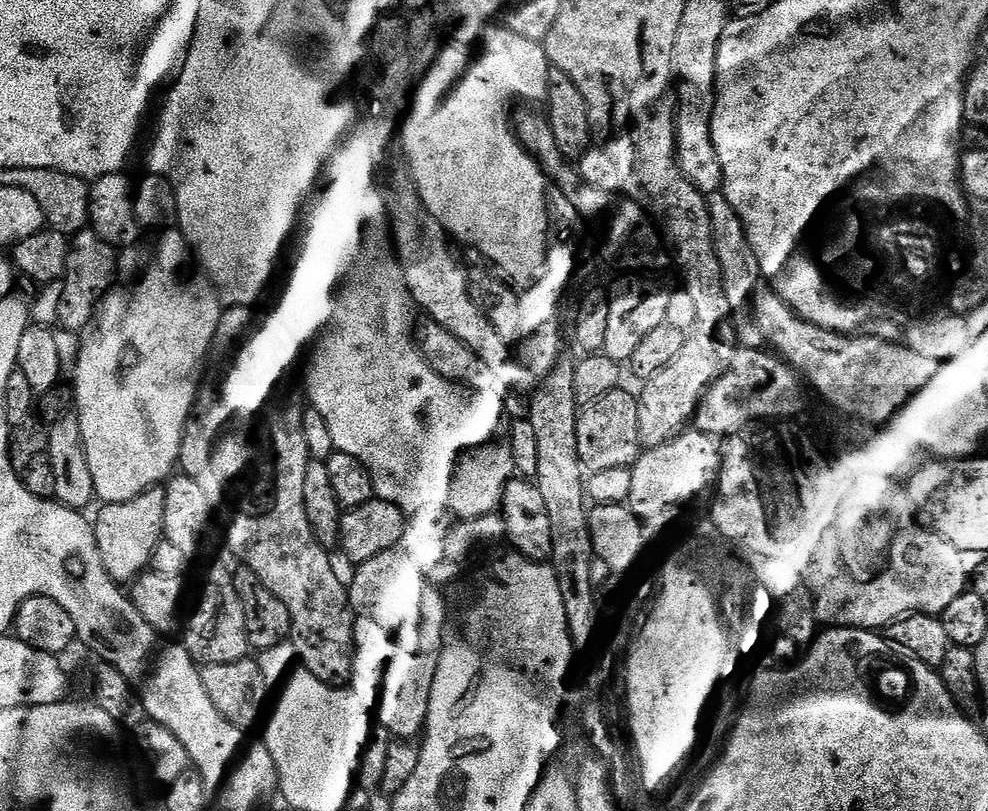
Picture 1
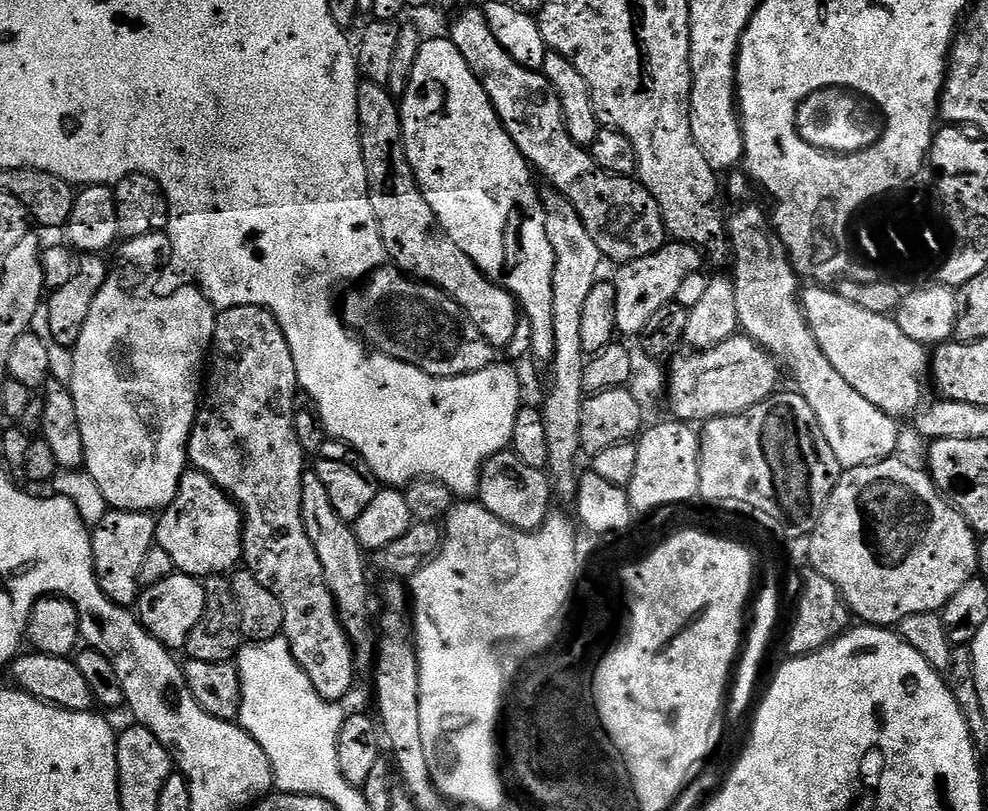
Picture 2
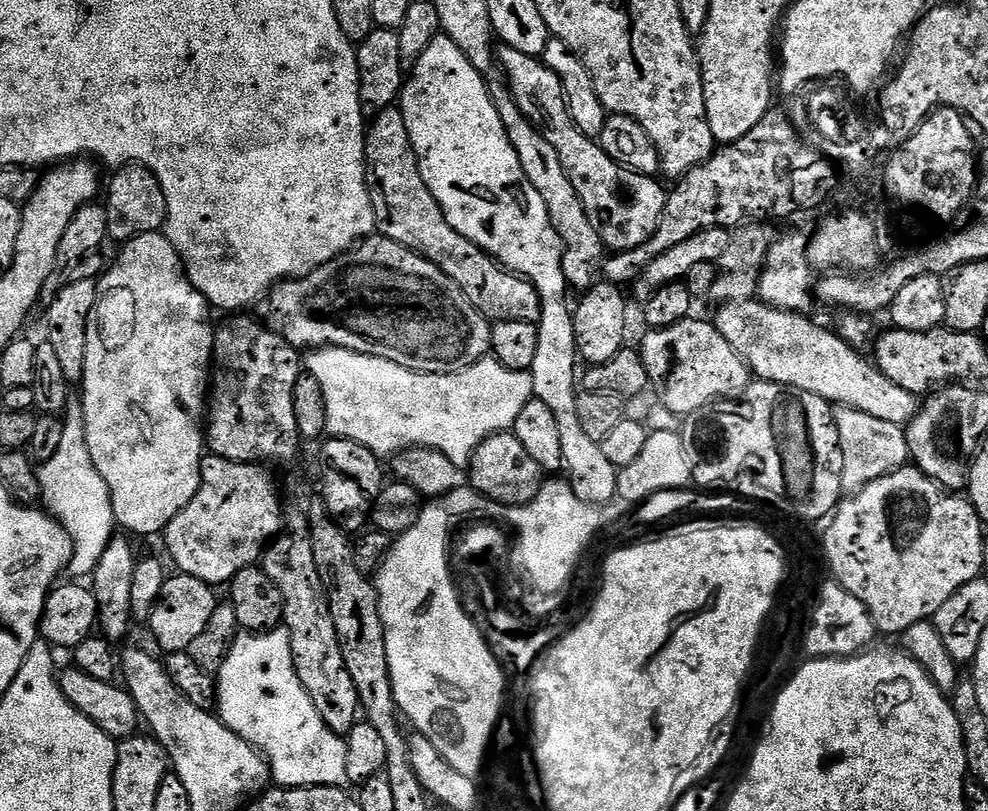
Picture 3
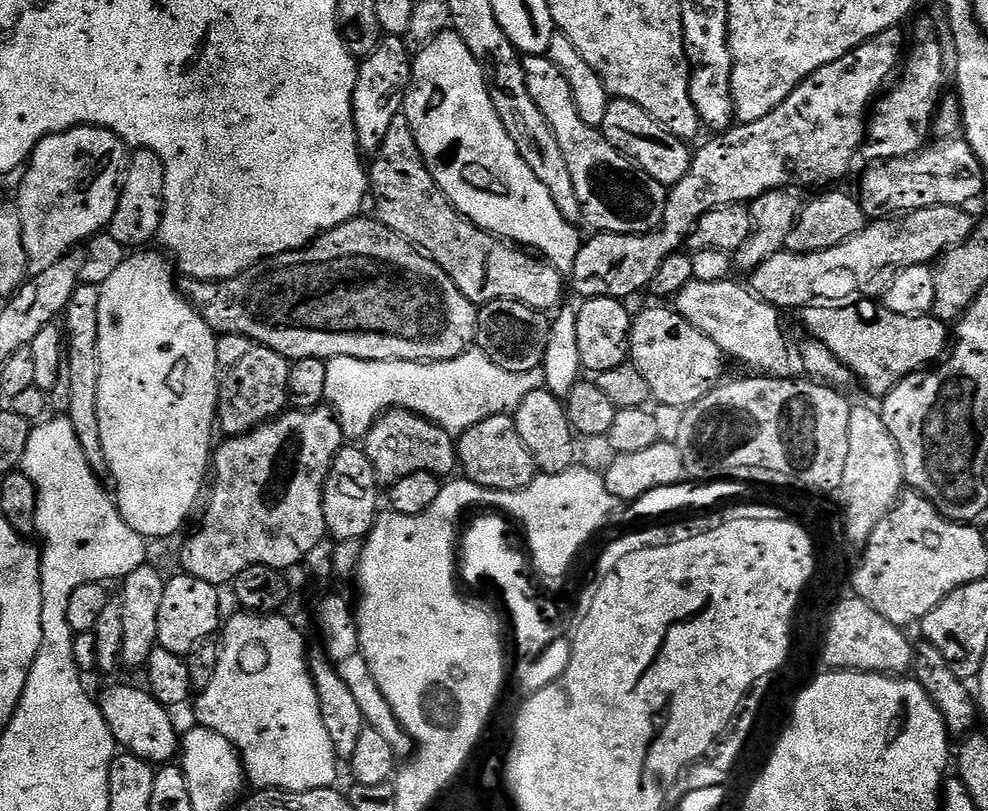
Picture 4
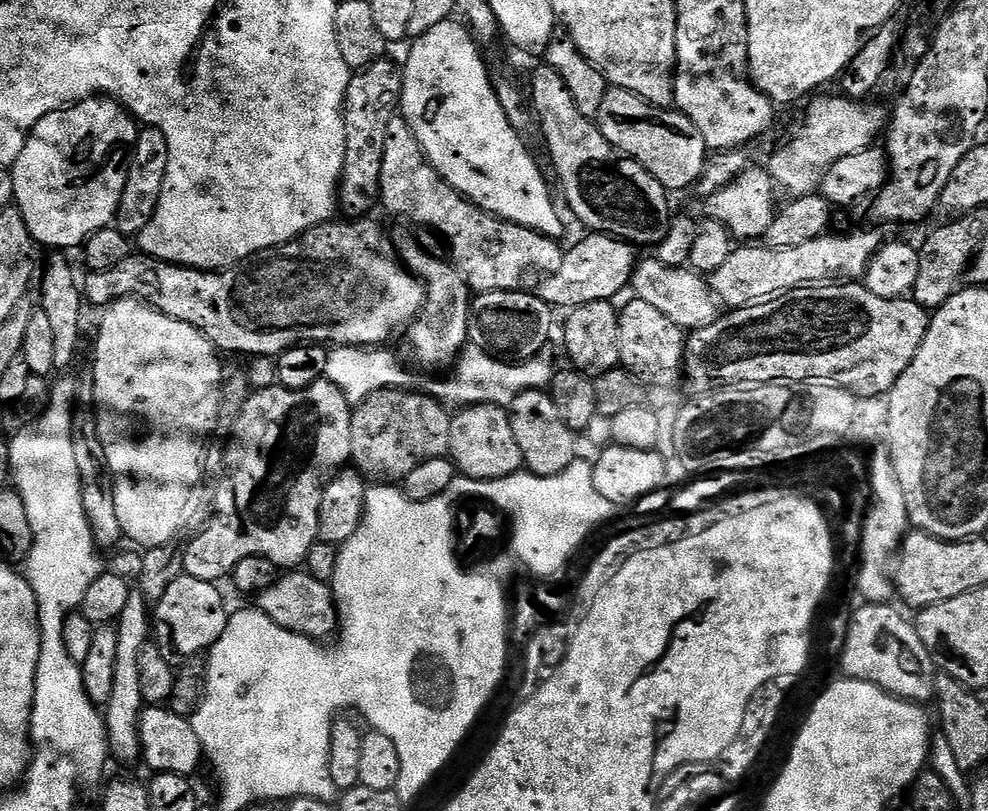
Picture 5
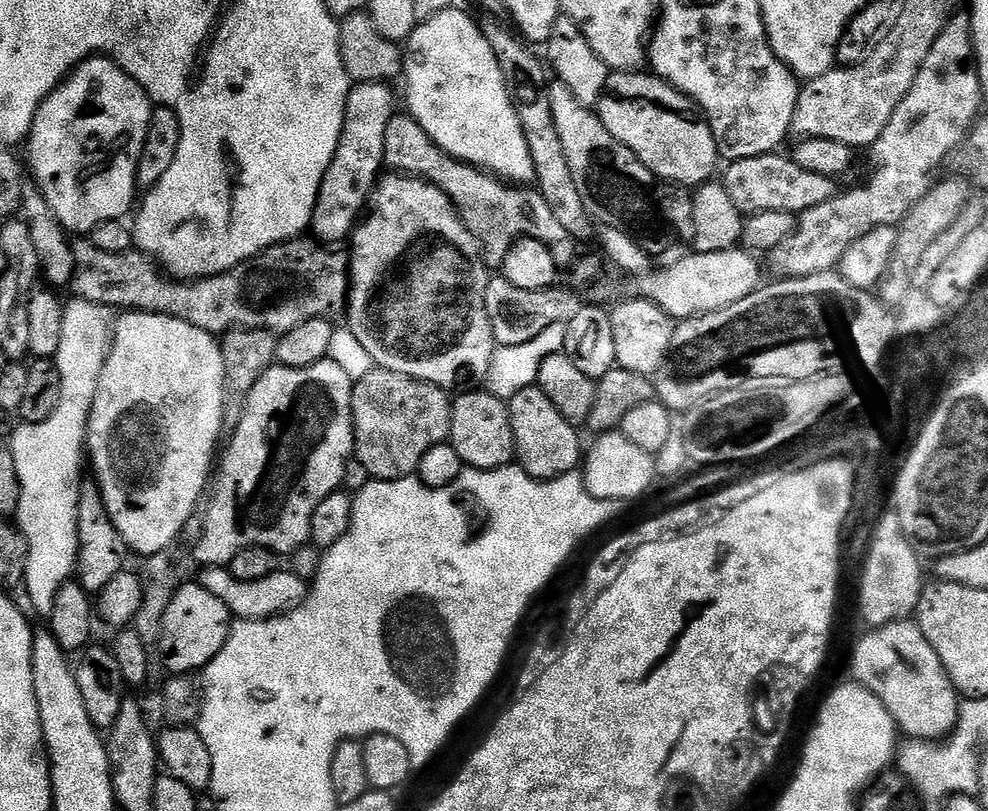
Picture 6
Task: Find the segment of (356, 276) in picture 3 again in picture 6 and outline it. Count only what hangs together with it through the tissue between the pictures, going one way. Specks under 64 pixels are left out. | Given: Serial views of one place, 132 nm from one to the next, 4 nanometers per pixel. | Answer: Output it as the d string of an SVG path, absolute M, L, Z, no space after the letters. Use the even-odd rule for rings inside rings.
M80 238L72 244L74 266L76 270L73 274L70 285L70 292L77 300L85 300L86 302L94 302L99 304L101 309L120 308L119 310L139 310L141 312L154 312L165 316L173 316L182 322L190 322L190 326L198 326L202 330L213 334L223 334L231 332L233 328L261 328L263 332L273 334L283 334L294 330L294 326L302 326L302 322L310 322L311 320L322 320L325 318L336 318L336 315L345 311L348 302L348 285L350 283L350 260L347 255L344 256L340 250L333 250L331 247L325 246L312 238L297 238L287 240L284 244L275 244L272 248L267 248L260 255L243 260L238 266L234 266L230 270L226 270L217 276L206 276L202 280L177 280L165 274L149 257L145 256L139 250L131 252L123 252L122 254L106 254L106 250L98 250L98 246L92 244L91 239Z

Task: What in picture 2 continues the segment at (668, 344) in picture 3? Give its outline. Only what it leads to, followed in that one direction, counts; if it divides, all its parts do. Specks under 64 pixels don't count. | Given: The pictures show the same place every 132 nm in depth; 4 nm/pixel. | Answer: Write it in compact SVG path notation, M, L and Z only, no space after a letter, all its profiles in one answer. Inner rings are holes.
M737 334L718 346L687 354L689 356L673 355L672 370L670 366L667 373L666 404L672 407L671 415L681 422L733 416L750 410L777 391L780 372L776 369L773 353L746 335Z

